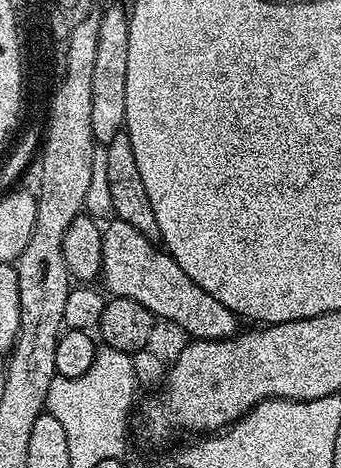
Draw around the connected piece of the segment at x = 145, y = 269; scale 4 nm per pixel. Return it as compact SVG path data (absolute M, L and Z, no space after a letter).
M114 217L109 224L110 226L106 225L103 230L101 278L103 283L105 282L104 289L112 297L135 300L139 304L143 304L143 308L147 308L158 319L166 318L169 322L177 322L178 328L186 330L189 333L188 337L193 340L219 340L220 338L231 338L238 333L239 319L236 314L231 312L231 308L219 304L219 300L215 300L215 296L211 296L211 292L203 292L203 288L199 288L199 284L195 284L191 280L191 276L187 276L187 272L183 272L183 268L179 268L179 264L175 264L175 260L169 253L154 245L147 236L143 236L143 232L139 232L139 228L131 228L131 224L127 224L121 218Z

